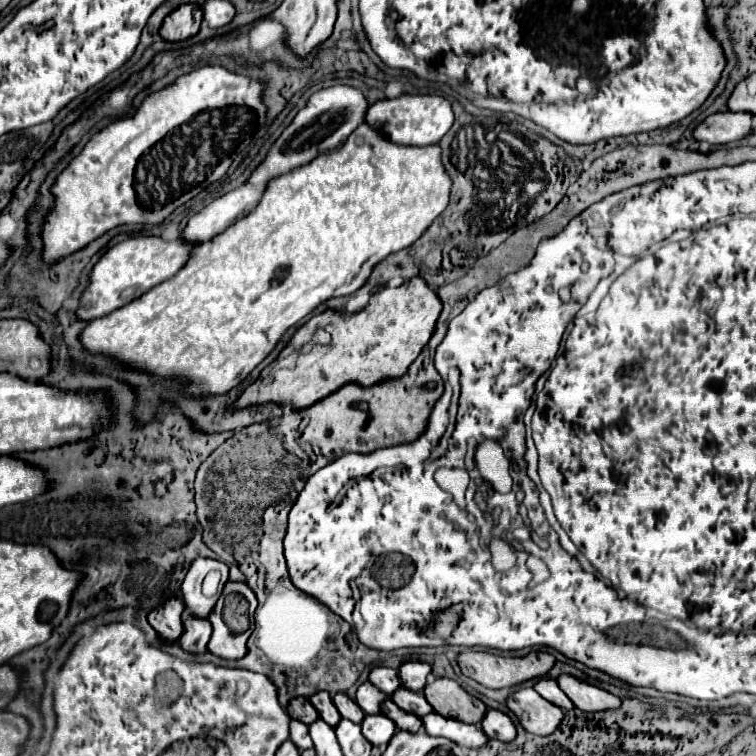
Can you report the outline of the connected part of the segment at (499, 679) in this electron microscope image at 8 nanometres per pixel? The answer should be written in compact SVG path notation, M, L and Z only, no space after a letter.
M465 651L459 655L461 673L487 689L515 687L535 677L545 677L555 665L549 653L533 651L525 657L501 657L481 651Z

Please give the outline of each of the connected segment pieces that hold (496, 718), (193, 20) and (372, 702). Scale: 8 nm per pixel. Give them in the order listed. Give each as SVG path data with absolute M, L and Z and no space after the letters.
M487 709L487 715L483 717L481 727L489 739L499 739L505 743L513 741L517 735L517 729L515 729L515 723L511 721L511 717L497 709Z
M181 5L169 13L161 27L161 37L165 41L185 41L199 33L203 21L203 9L199 5Z
M369 681L359 685L357 689L357 705L367 713L367 715L377 715L381 709L381 703L387 699L379 689L375 689Z

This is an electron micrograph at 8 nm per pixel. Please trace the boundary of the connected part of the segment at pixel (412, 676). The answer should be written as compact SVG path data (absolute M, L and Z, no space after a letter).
M409 661L403 663L399 669L399 679L401 685L405 689L411 691L423 691L427 685L427 675L431 673L431 667L427 663L419 663L419 661Z

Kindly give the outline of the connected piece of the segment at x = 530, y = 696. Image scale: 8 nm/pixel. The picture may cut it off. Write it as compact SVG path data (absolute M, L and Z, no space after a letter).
M519 689L507 699L507 707L519 723L535 735L551 735L563 723L563 711L543 699L535 689Z

